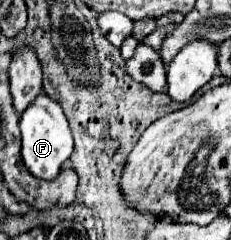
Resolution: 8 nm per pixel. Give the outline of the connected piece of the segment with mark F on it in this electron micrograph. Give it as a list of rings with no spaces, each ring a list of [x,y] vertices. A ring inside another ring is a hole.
[[[41,93],[33,101],[33,105],[29,105],[25,113],[21,115],[19,129],[21,129],[21,159],[25,167],[37,179],[53,181],[73,151],[73,135],[69,131],[63,109],[53,99],[49,99],[45,93]]]

